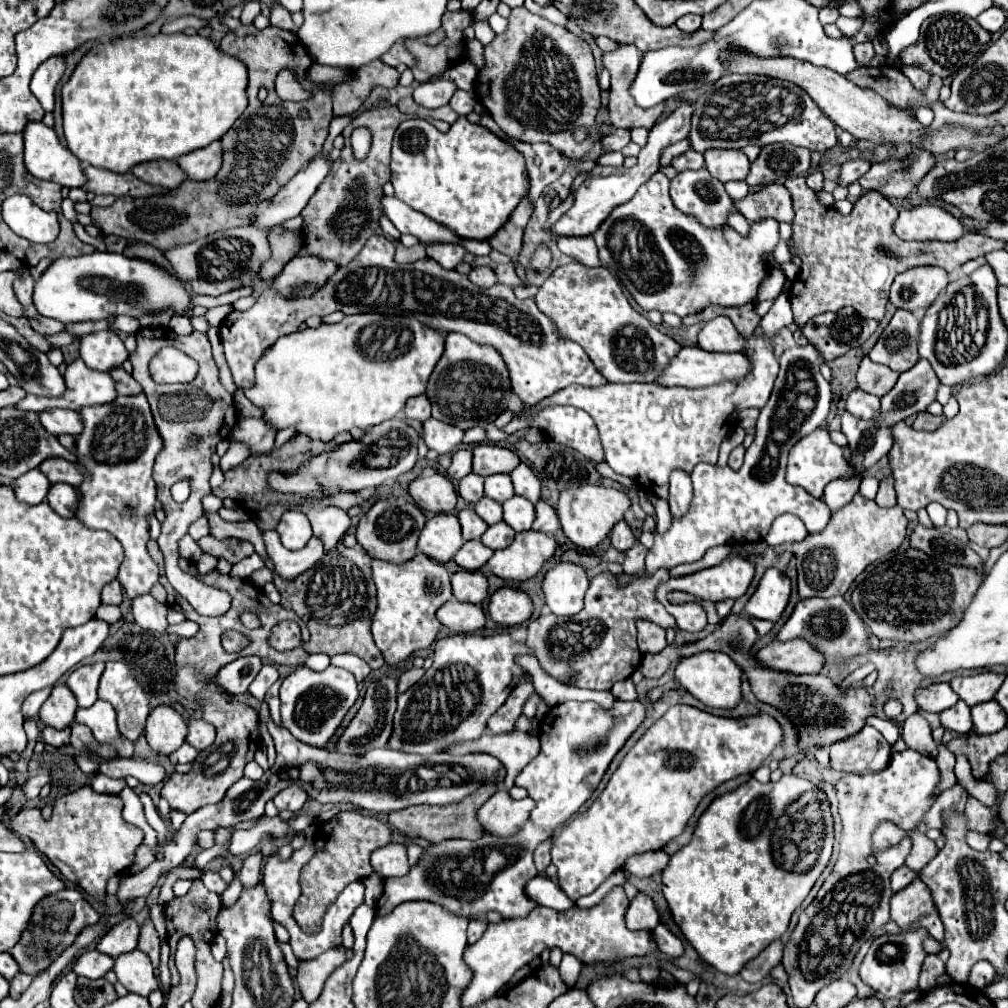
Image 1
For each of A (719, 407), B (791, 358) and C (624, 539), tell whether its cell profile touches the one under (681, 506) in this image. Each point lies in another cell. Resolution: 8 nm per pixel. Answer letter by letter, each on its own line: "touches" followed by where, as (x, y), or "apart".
A: touches (670, 475)
B: touches (690, 499)
C: apart

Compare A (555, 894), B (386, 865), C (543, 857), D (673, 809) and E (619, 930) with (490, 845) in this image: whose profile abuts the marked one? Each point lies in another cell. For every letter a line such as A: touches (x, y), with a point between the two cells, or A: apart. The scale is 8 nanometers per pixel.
A: touches (526, 891)
B: touches (398, 876)
C: touches (533, 854)
D: touches (564, 823)
E: touches (523, 916)

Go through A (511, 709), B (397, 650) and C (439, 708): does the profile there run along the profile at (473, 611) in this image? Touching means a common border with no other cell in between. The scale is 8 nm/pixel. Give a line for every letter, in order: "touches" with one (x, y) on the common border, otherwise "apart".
A: apart
B: touches (439, 608)
C: touches (463, 633)

